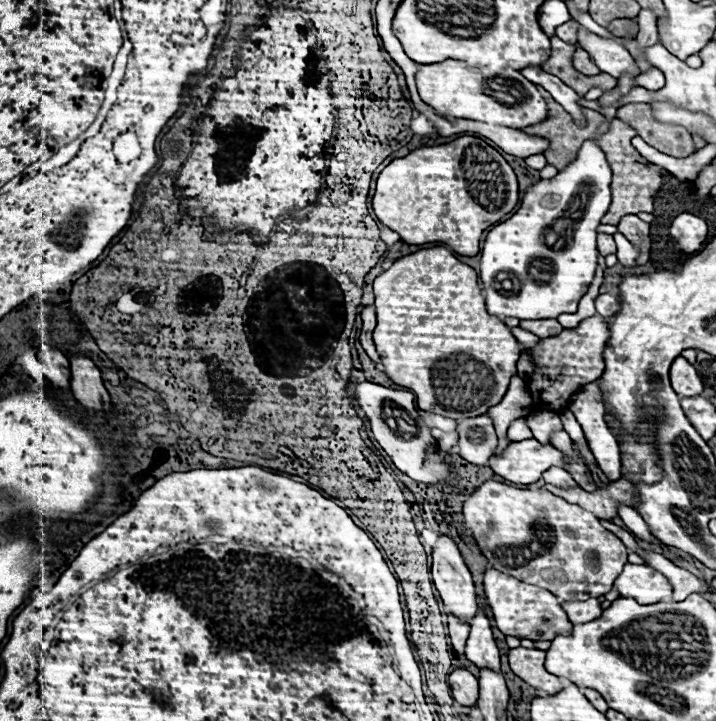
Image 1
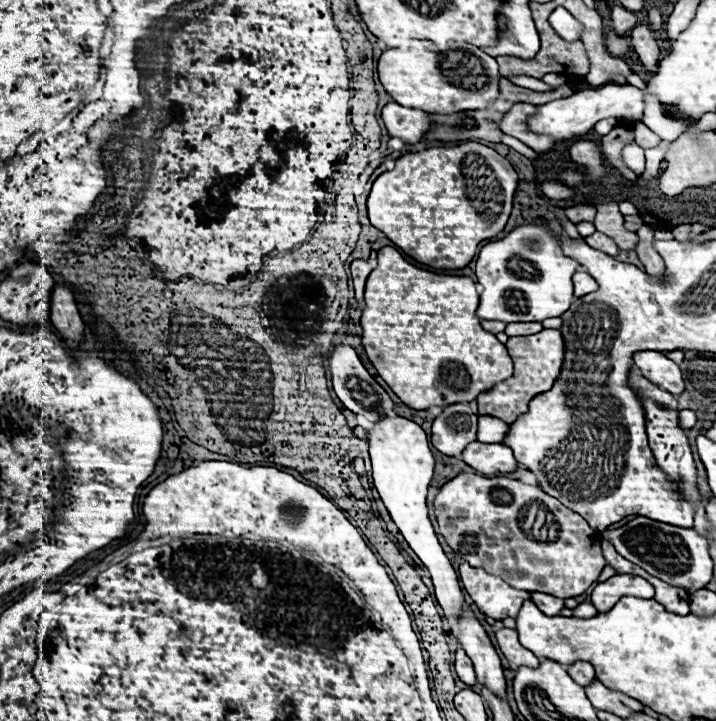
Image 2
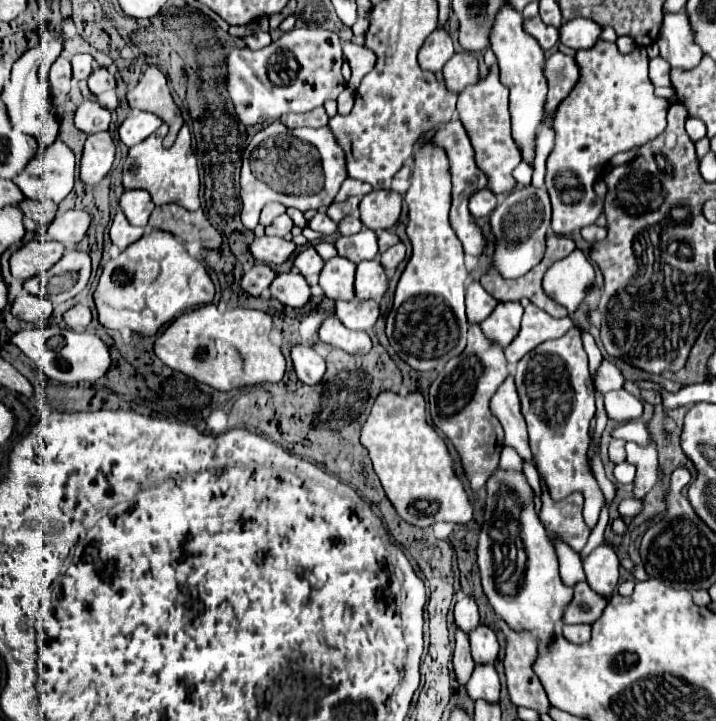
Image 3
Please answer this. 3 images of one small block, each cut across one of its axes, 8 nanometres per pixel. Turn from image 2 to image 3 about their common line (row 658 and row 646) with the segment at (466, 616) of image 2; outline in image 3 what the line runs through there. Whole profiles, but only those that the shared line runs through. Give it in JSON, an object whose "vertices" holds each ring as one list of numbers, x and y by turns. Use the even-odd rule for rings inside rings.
{"vertices":[[480,624,470,632,470,646,472,646,472,658,476,664,494,662,500,652,500,644,496,640,494,630]]}

